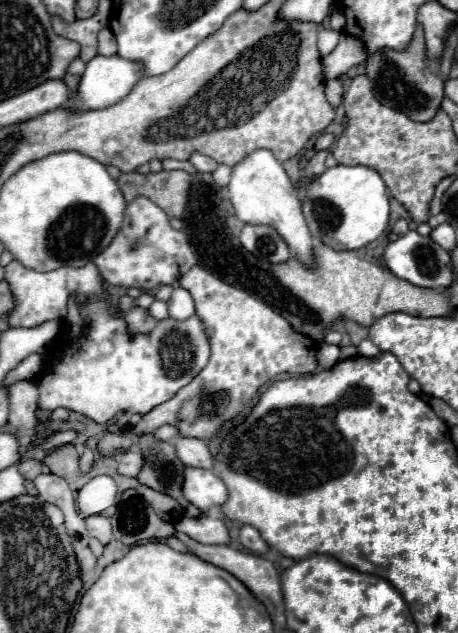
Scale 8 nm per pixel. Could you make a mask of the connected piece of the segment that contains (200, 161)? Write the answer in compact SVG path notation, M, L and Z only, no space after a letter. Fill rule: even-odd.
M193 154L191 158L189 158L189 162L199 170L199 172L213 172L215 168L217 168L217 162L213 160L213 158L209 158L209 156L205 156L205 154Z

